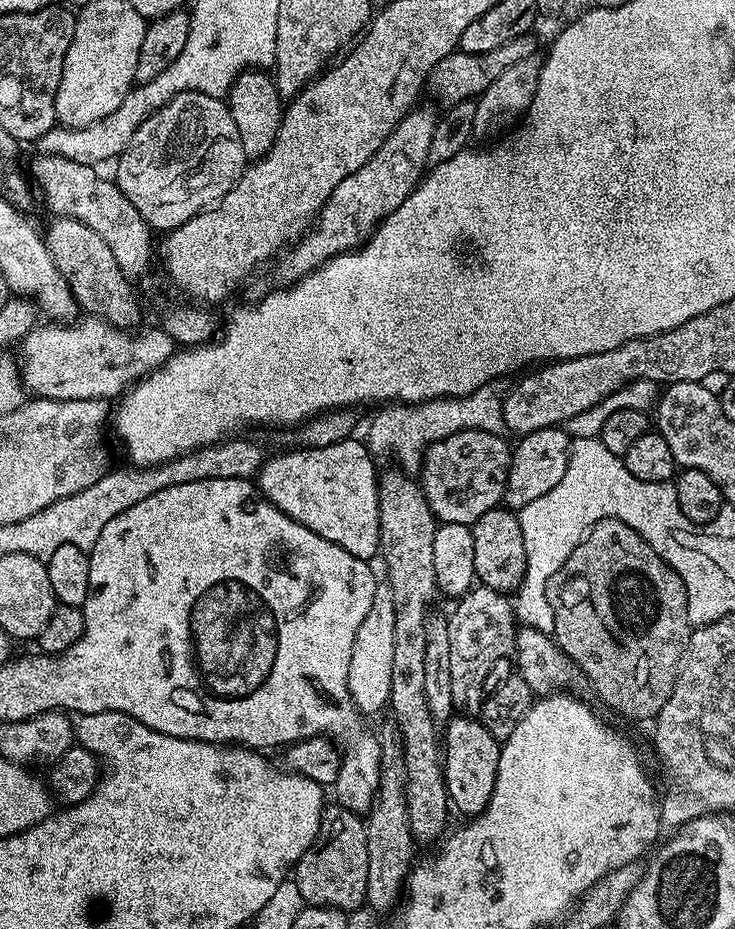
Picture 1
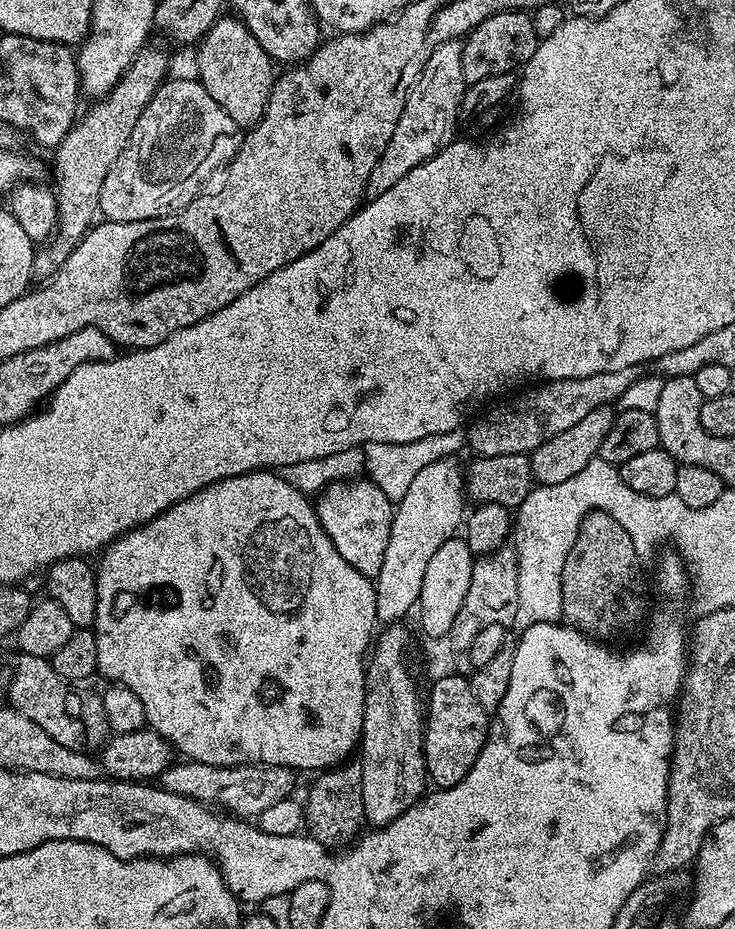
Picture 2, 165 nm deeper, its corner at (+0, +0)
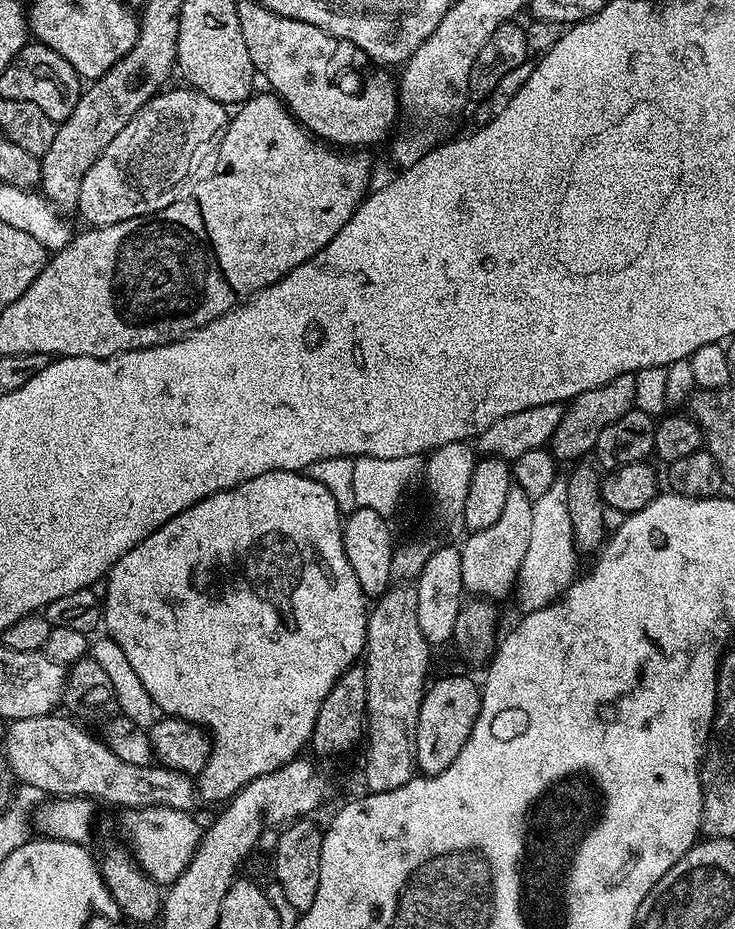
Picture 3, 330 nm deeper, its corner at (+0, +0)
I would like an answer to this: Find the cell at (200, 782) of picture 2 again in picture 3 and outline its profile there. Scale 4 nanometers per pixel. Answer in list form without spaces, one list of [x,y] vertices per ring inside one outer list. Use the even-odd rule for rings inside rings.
[[[61,714],[13,720],[4,732],[2,754],[8,769],[20,784],[29,784],[42,790],[45,797],[63,798],[83,796],[93,802],[101,800],[119,810],[163,806],[183,812],[192,812],[198,804],[196,781],[185,772],[165,768],[155,762],[134,766],[122,762],[114,750],[104,745],[103,739],[91,736],[72,720]]]

